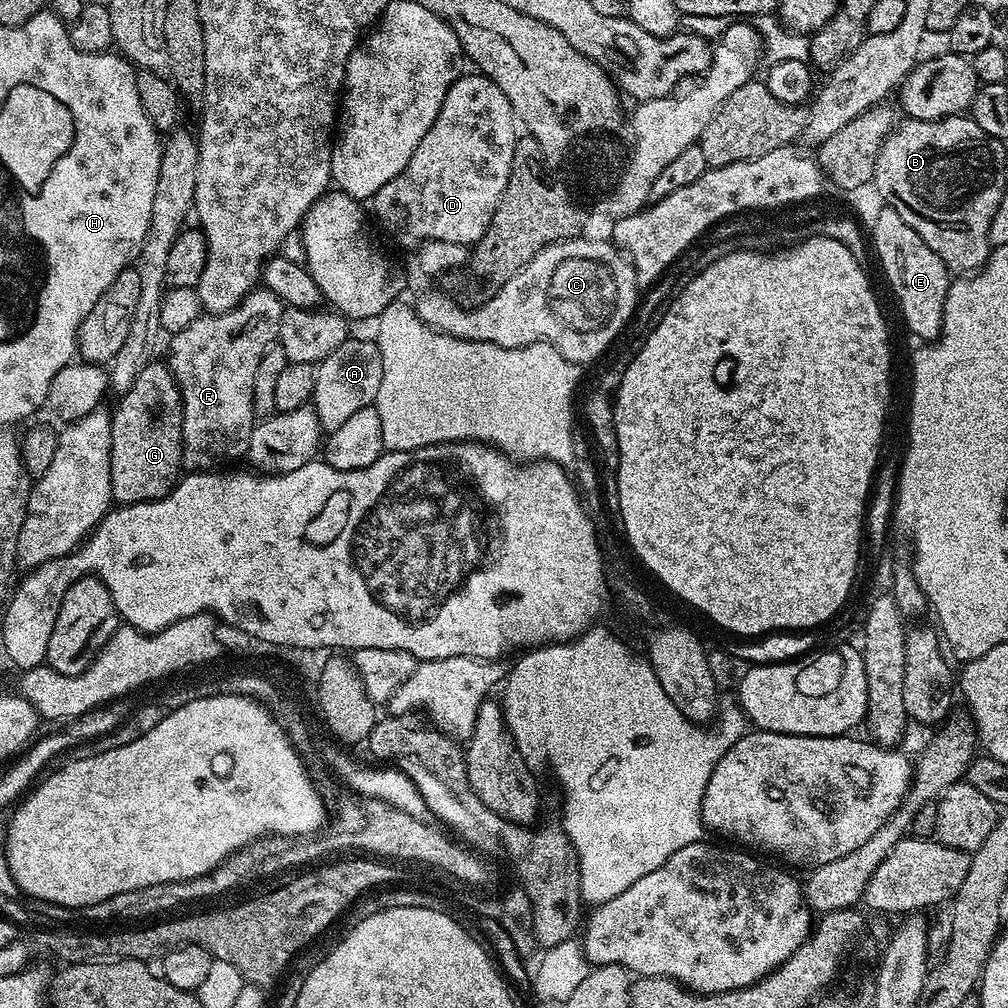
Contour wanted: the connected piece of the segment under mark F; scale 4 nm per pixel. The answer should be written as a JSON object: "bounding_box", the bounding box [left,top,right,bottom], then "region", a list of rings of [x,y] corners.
{"bounding_box":[166,286,285,472],"region":[[[257,286],[242,298],[238,306],[225,312],[201,314],[197,320],[190,322],[186,330],[171,337],[172,345],[168,348],[166,363],[171,370],[176,384],[180,388],[180,397],[184,413],[182,414],[182,446],[184,447],[185,469],[203,472],[215,469],[223,460],[236,460],[247,457],[250,446],[250,434],[258,423],[254,410],[254,374],[262,354],[273,347],[280,338],[280,323],[285,310],[285,303],[263,286]]]}

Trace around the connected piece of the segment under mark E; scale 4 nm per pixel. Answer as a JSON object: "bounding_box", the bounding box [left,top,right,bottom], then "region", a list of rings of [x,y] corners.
{"bounding_box":[870,206,950,342],"region":[[[887,206],[878,214],[870,224],[872,230],[872,244],[876,247],[876,256],[880,259],[880,268],[900,303],[900,316],[904,324],[916,336],[921,336],[921,341],[931,342],[940,334],[944,325],[944,307],[946,294],[950,283],[948,267],[918,238],[910,226],[898,214],[898,210]]]}

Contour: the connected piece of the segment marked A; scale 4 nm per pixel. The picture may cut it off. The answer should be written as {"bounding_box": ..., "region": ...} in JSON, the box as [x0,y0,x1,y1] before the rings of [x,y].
{"bounding_box":[310,338,382,433],"region":[[[349,338],[346,342],[342,342],[342,346],[338,346],[338,350],[326,354],[326,358],[315,365],[315,369],[316,381],[314,382],[310,406],[318,414],[318,422],[325,433],[338,430],[338,426],[342,426],[342,422],[348,421],[353,414],[358,414],[358,410],[375,405],[378,398],[378,386],[382,386],[382,354],[375,339],[356,340],[356,338]]]}

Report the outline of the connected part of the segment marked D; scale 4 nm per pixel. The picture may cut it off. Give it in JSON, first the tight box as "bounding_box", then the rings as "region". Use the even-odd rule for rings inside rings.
{"bounding_box":[370,70,518,246],"region":[[[472,70],[469,76],[468,73],[461,74],[450,86],[450,90],[446,90],[446,98],[442,98],[442,108],[438,110],[434,124],[430,126],[430,130],[426,130],[426,138],[422,138],[422,142],[418,142],[418,150],[414,150],[414,154],[410,154],[410,162],[406,162],[402,174],[390,178],[390,182],[386,182],[386,186],[382,186],[382,190],[373,194],[370,208],[372,207],[376,211],[377,222],[400,244],[416,246],[425,240],[437,240],[438,242],[458,242],[459,244],[474,246],[486,234],[486,230],[494,218],[494,210],[506,190],[506,182],[512,173],[512,159],[516,149],[517,135],[518,119],[516,111],[510,106],[510,98],[506,98],[506,94],[502,94],[502,90],[498,90],[498,86],[490,77],[481,74],[479,71]]]}

